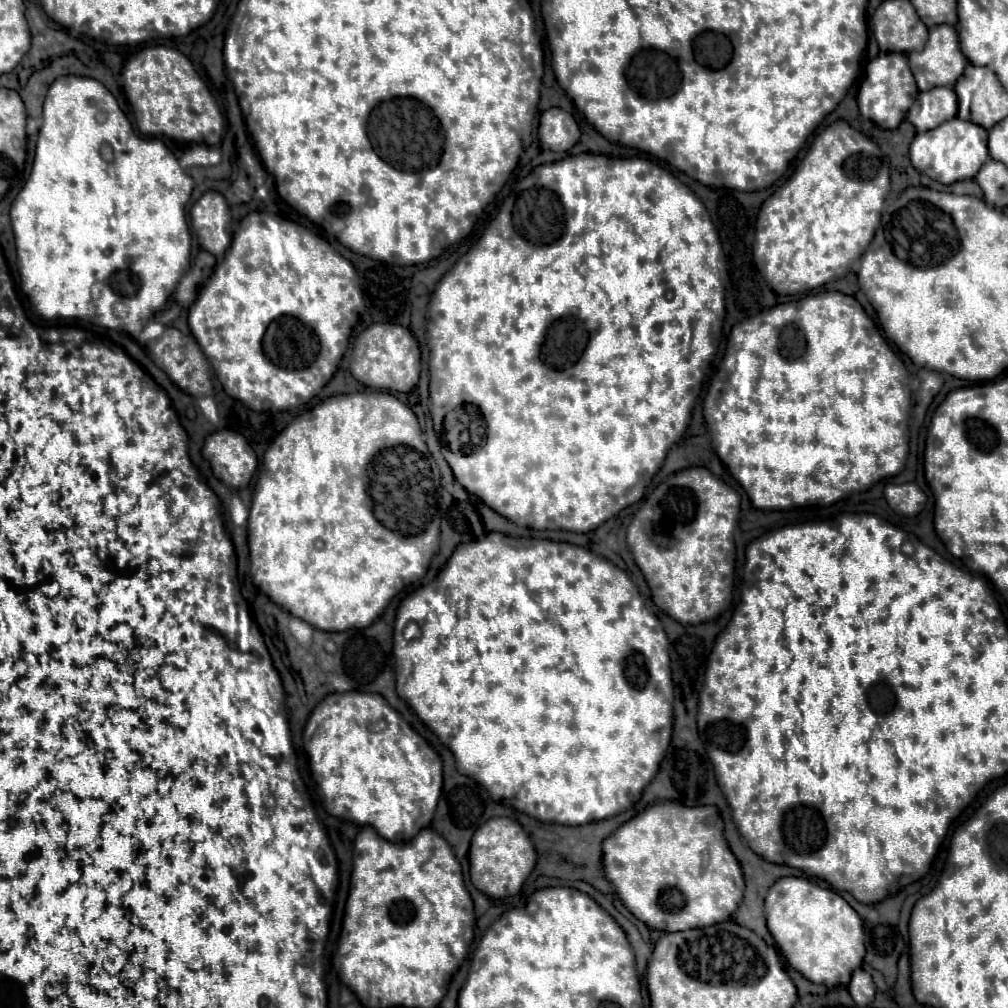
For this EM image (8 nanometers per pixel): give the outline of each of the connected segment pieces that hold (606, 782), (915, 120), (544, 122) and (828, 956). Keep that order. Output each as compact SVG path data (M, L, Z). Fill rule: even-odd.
M491 532L477 542L457 546L437 578L401 602L395 620L393 644L393 656L397 662L397 694L453 752L457 770L487 788L487 792L493 794L491 798L541 822L579 826L629 810L637 800L641 800L645 786L659 770L659 762L663 760L671 742L673 726L673 680L668 644L670 642L659 618L647 610L635 584L623 570L613 566L603 556L567 542L511 538ZM407 622L419 624L421 638L403 638L403 628Z
M943 86L943 88L921 92L915 104L911 106L907 120L917 128L917 132L927 132L955 116L957 116L955 90Z
M549 108L540 114L539 140L541 148L567 152L579 141L581 131L573 115L561 108Z
M789 876L771 886L765 898L765 912L775 944L795 970L815 984L847 986L865 956L863 922L847 900L807 878Z

